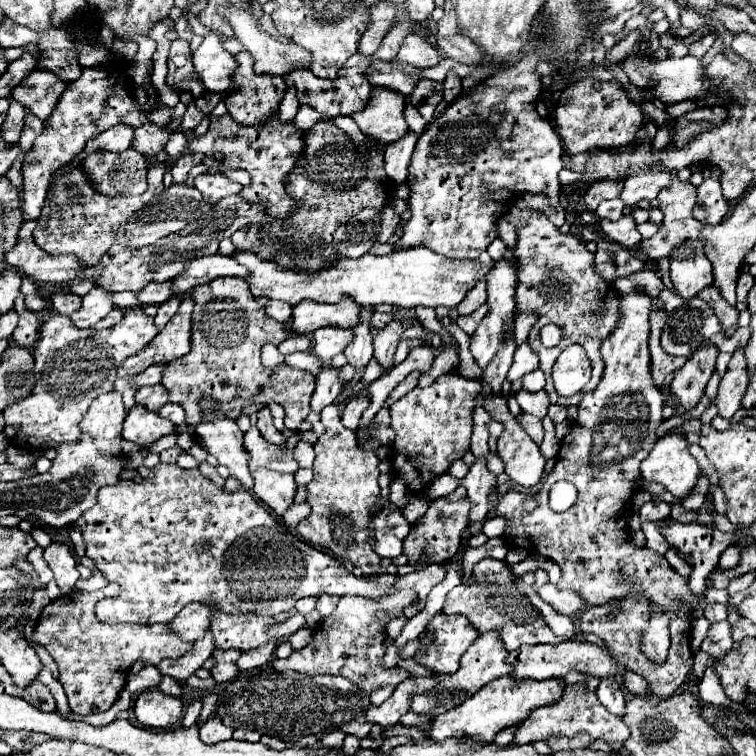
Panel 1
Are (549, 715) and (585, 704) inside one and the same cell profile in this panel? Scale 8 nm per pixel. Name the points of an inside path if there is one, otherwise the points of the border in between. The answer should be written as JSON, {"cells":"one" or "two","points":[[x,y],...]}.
{"cells":"one","points":[[567,712]]}

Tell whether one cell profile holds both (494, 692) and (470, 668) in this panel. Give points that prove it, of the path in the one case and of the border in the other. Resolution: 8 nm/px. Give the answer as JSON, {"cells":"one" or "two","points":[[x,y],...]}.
{"cells":"two","points":[[440,715],[460,706],[462,702],[465,702],[472,694],[476,694],[486,684],[502,676],[510,675]]}

